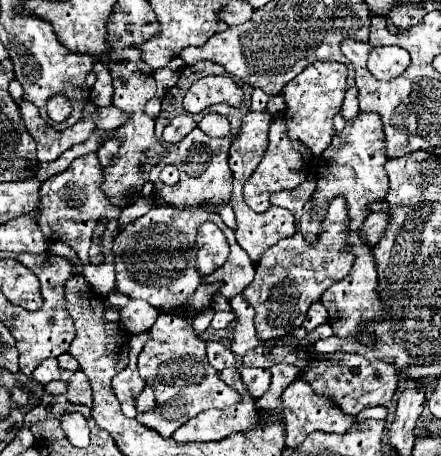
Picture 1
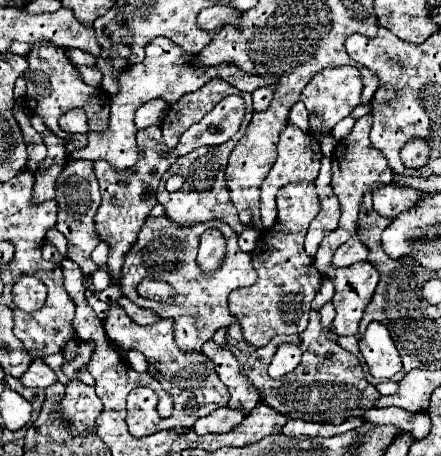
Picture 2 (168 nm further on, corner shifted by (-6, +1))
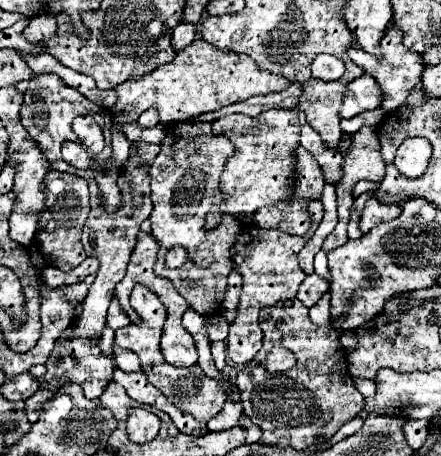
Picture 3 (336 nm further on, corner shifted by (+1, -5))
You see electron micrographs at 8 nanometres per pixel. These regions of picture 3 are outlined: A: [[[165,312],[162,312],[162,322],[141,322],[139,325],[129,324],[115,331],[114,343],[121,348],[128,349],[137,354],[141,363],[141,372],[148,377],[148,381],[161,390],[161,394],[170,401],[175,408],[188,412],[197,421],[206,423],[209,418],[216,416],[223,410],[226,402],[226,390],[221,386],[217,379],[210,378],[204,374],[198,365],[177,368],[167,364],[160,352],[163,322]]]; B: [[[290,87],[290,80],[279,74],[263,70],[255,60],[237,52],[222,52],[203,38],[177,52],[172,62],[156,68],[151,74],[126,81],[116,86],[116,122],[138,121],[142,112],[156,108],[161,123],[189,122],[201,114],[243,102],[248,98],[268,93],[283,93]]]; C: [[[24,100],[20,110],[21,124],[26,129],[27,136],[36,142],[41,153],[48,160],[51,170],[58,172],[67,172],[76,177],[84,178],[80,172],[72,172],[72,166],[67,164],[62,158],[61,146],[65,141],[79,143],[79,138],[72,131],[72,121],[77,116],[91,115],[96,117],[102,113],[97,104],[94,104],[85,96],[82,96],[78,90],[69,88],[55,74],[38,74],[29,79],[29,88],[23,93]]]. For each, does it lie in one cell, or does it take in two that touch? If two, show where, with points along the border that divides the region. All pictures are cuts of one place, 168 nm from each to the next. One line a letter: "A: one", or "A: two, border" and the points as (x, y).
A: one
B: one
C: one

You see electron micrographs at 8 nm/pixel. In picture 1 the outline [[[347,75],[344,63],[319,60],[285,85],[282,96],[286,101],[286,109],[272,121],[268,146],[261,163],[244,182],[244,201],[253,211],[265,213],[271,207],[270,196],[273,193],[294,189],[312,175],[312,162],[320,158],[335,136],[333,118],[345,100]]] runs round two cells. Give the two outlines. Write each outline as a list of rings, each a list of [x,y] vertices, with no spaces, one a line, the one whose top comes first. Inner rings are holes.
[[[319,60],[306,67],[283,88],[286,109],[281,116],[285,120],[289,140],[307,145],[315,159],[320,158],[335,136],[333,118],[339,113],[345,100],[347,75],[348,70],[344,63]]]
[[[281,115],[275,116],[268,132],[268,146],[261,163],[247,182],[244,182],[244,201],[256,213],[265,213],[271,207],[270,196],[276,191],[291,190],[298,187],[312,175],[312,162],[315,156],[307,145],[289,140],[285,120]]]

